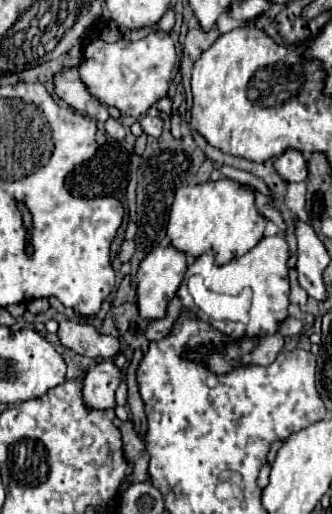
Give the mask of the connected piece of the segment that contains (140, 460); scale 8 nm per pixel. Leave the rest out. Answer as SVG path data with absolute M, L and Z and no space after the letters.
M123 422L123 426L119 430L121 430L121 440L123 440L125 460L133 464L131 474L123 480L123 484L117 490L117 494L121 496L133 482L149 482L149 472L147 472L149 454L145 450L145 442L135 434L131 422Z

